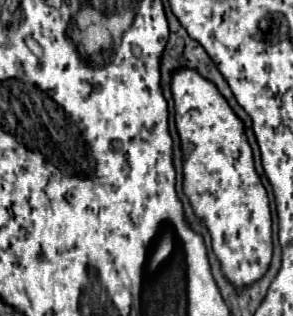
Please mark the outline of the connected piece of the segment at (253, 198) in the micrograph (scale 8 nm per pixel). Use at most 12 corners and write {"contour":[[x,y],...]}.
{"contour":[[195,69],[171,91],[183,193],[243,289],[273,253],[243,121]]}

